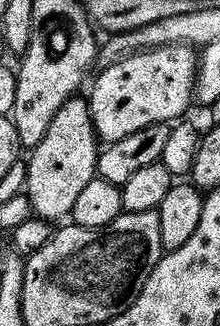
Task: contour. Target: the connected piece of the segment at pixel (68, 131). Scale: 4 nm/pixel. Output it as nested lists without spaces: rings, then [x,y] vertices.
[[[81,96],[68,98],[47,124],[43,140],[32,147],[33,155],[27,158],[24,193],[29,196],[32,213],[42,220],[68,219],[80,190],[96,175],[98,153],[99,139],[93,130],[88,101]]]

